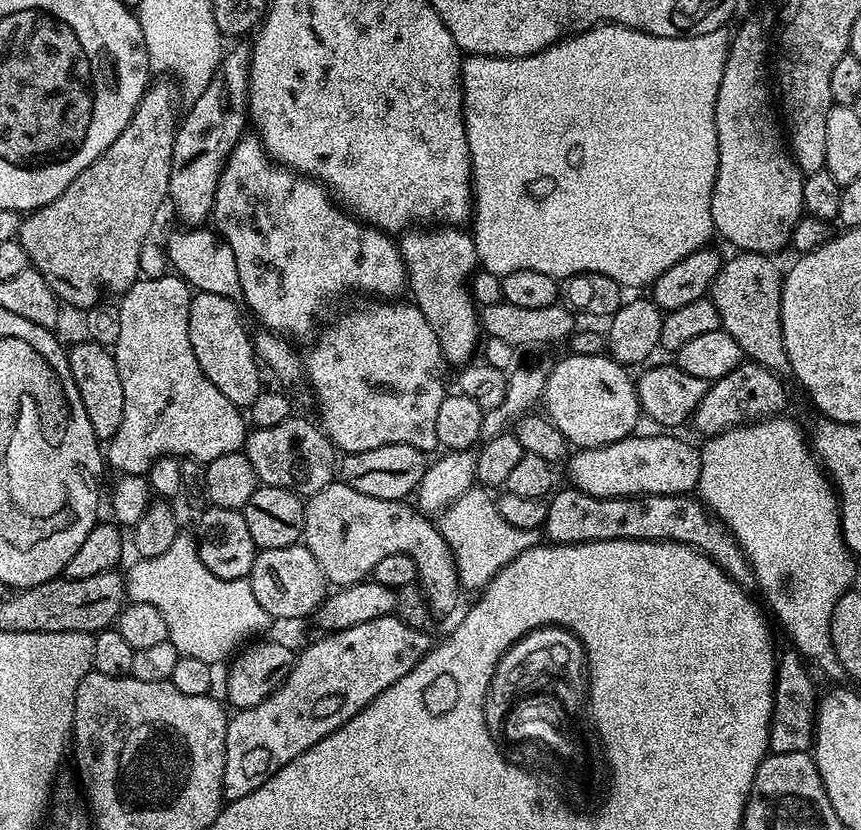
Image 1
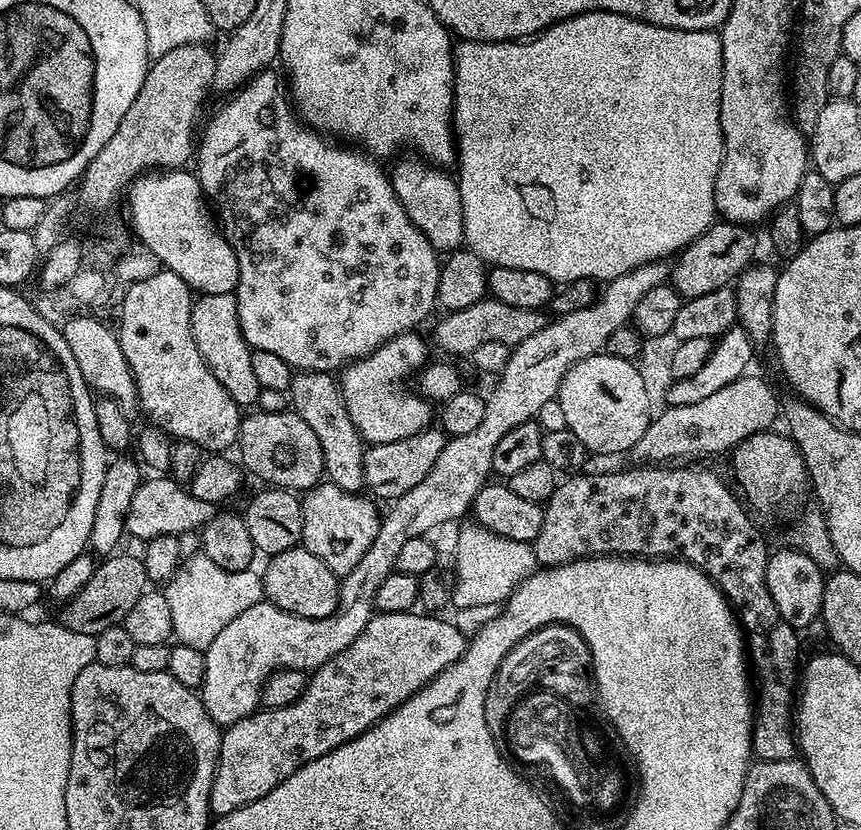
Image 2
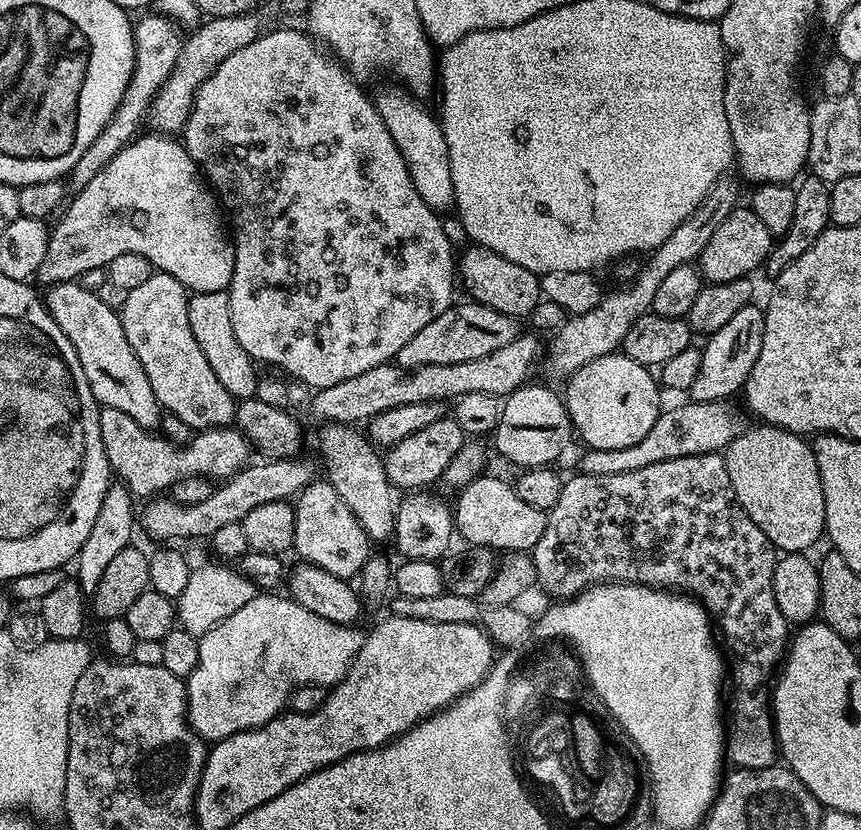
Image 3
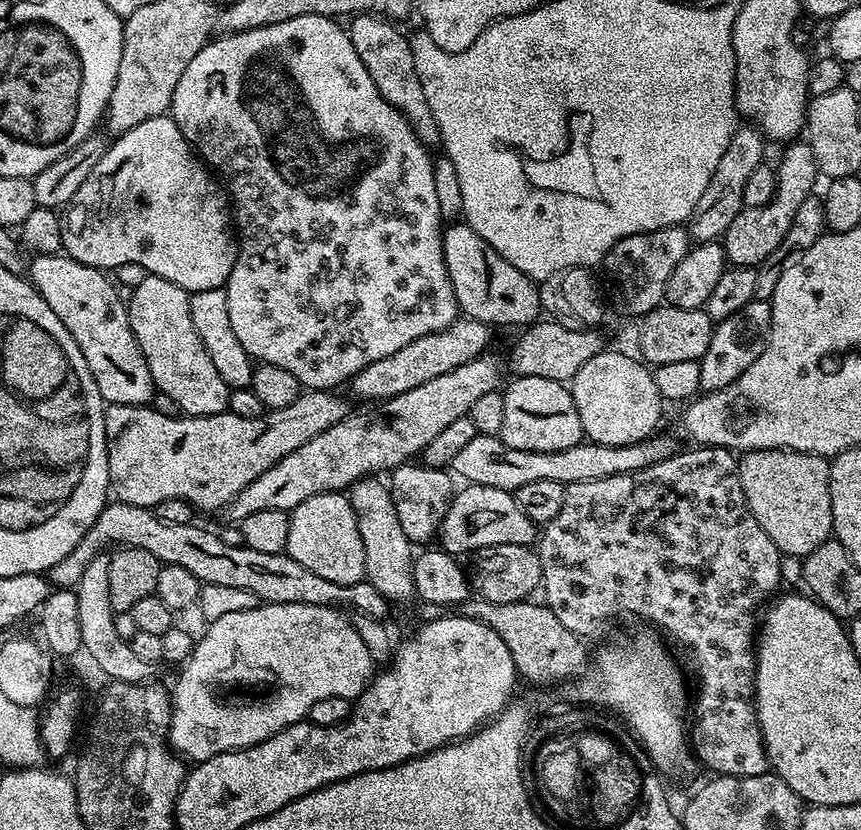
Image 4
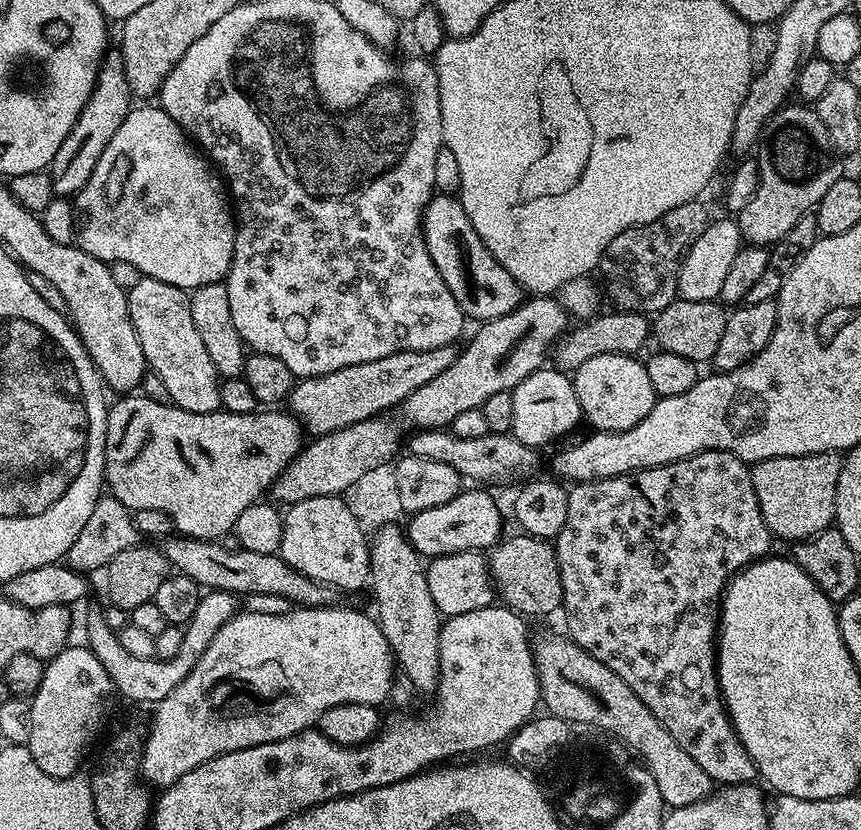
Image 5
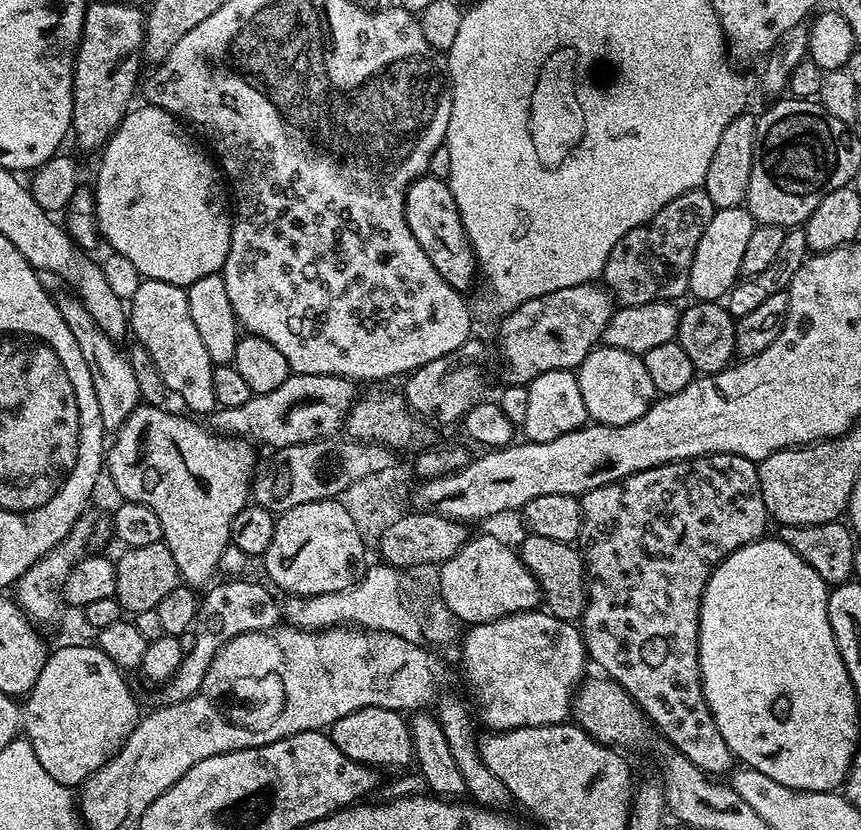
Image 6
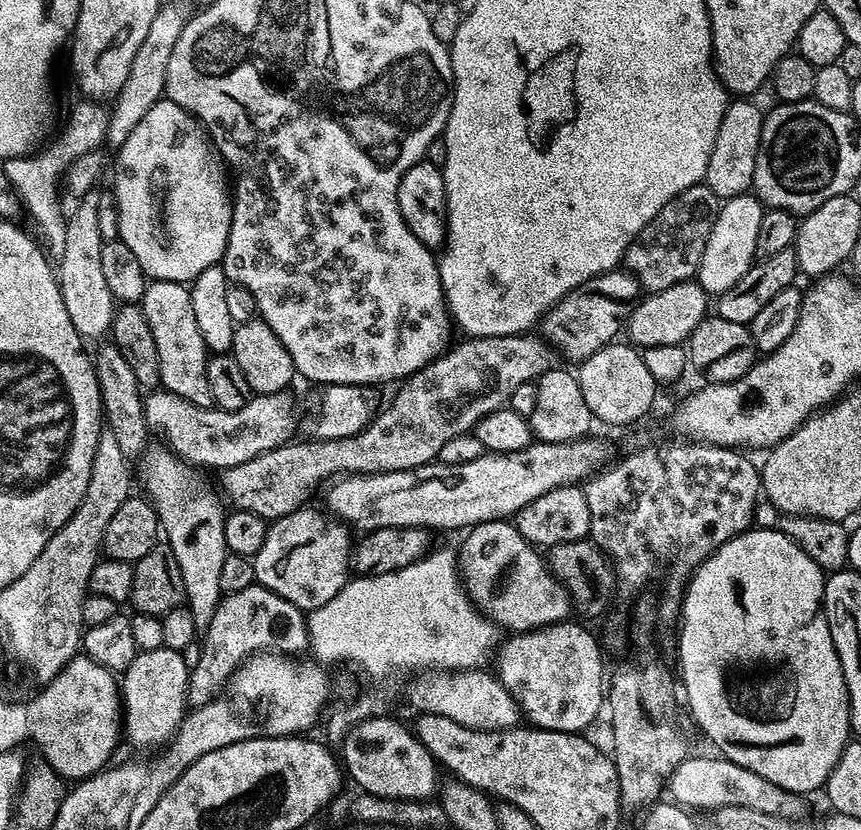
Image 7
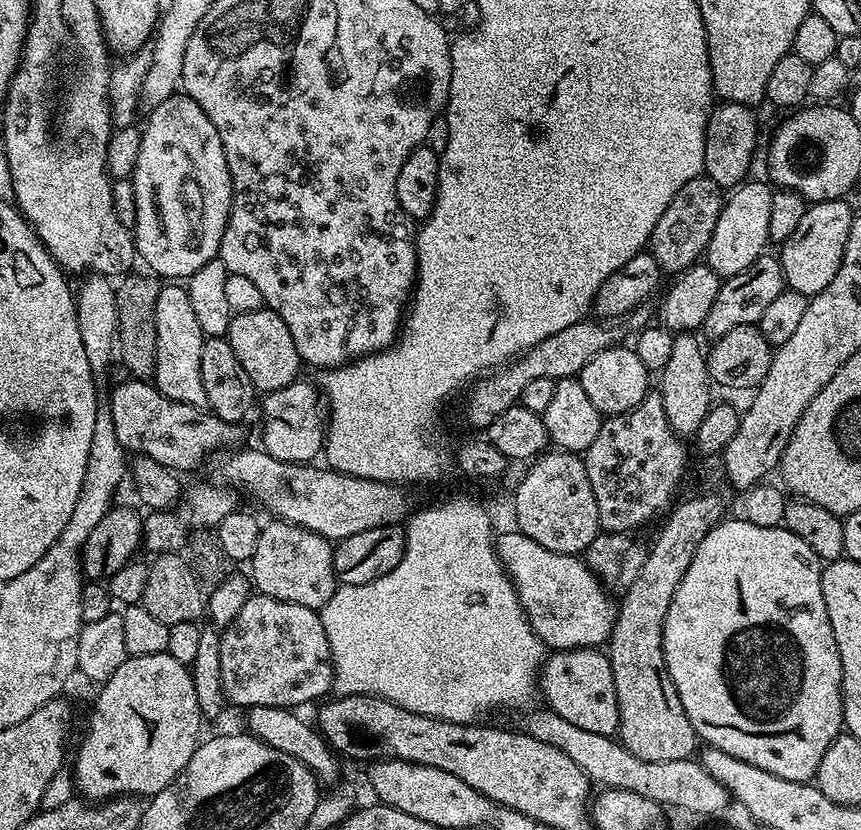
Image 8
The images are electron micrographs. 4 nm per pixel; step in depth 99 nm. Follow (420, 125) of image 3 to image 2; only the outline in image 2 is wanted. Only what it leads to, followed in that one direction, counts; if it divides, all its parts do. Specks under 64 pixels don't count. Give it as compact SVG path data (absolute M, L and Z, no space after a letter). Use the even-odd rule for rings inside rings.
M423 158L404 160L396 169L391 169L390 179L396 196L402 202L406 214L426 234L426 238L436 247L437 253L449 254L464 244L464 223L462 222L462 202L460 186L455 179L447 176L443 167L428 163Z

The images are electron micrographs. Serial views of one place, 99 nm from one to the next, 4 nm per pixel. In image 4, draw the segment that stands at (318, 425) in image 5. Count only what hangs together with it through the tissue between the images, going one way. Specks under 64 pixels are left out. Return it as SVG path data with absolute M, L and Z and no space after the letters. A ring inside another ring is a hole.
M458 318L441 332L414 338L410 346L402 346L402 350L397 350L386 358L378 358L378 362L370 362L370 366L358 370L358 374L352 376L350 389L362 399L372 400L368 402L388 400L406 390L414 390L414 386L422 386L430 382L430 378L450 374L450 370L458 370L458 366L466 366L466 362L485 355L489 351L488 343L492 340L492 332L494 328L491 324Z

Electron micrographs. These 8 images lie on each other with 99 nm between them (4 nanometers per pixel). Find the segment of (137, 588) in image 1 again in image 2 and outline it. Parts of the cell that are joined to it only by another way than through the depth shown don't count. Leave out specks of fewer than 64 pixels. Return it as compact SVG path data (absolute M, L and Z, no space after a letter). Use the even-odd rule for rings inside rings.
M196 554L183 561L178 571L169 578L163 589L166 602L170 602L170 615L174 622L173 637L179 643L195 648L208 648L218 633L238 618L242 610L265 599L261 573L247 568L241 572L227 572L222 566L210 562L203 554Z

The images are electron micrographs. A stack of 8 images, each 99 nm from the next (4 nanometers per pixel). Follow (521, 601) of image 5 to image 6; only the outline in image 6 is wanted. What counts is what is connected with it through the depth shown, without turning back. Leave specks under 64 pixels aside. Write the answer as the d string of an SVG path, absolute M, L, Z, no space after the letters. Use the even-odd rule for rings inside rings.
M525 535L525 540L518 544L520 560L532 571L540 587L542 604L554 618L579 621L588 605L588 586L584 570L584 557L579 551L575 552L572 544L554 542L554 538Z

